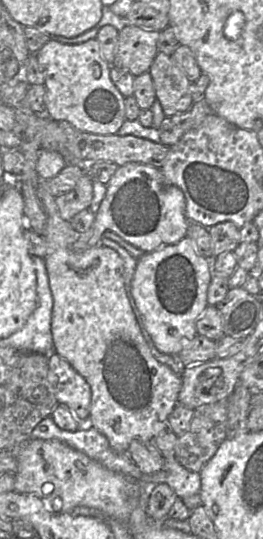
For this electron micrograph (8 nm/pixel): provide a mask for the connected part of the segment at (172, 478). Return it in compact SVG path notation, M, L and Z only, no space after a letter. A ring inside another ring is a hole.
M176 458L165 459L162 470L166 472L166 483L177 497L183 499L199 493L201 487L200 474L188 470Z

